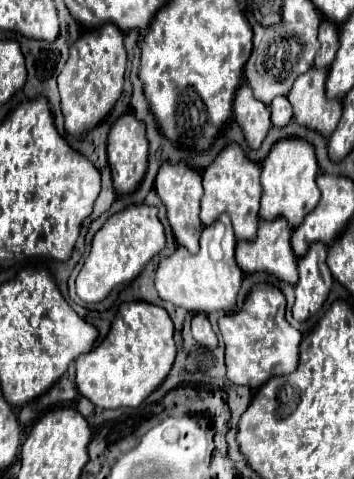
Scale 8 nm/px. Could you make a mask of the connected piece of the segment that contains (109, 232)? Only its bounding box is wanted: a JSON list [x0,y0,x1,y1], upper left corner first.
[77,204,165,302]

